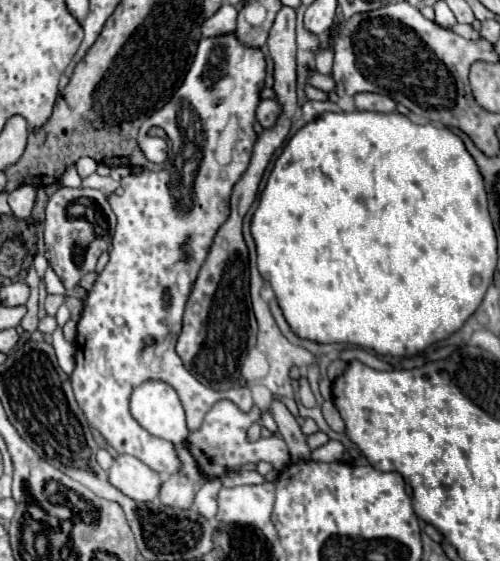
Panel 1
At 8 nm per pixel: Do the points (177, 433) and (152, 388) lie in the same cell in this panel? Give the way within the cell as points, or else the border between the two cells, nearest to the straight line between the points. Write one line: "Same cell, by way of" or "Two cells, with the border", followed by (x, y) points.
Same cell, by way of (167, 411)

